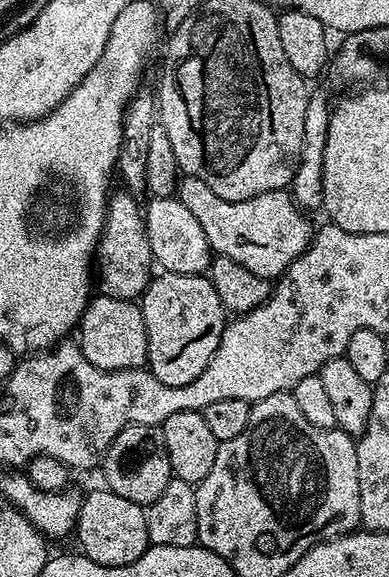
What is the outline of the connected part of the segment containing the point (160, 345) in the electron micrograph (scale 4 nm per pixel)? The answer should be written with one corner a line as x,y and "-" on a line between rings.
164,271
148,282
139,304
146,321
147,366
152,375
175,387
194,381
214,357
226,326
226,312
211,278

